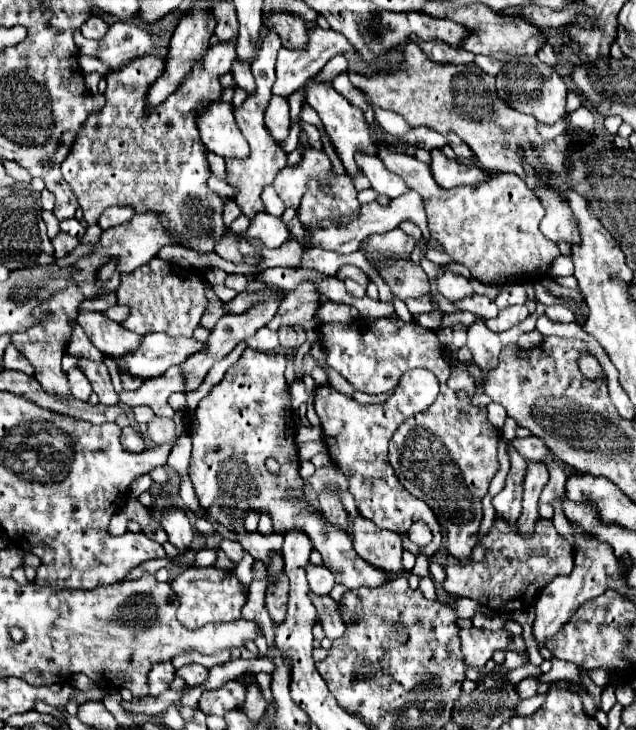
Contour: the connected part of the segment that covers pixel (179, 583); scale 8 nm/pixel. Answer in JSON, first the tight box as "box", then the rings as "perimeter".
{"box":[172,566,246,630],"perimeter":[[[214,566],[208,568],[188,568],[184,570],[174,582],[172,590],[180,598],[178,608],[178,620],[186,624],[190,630],[196,630],[208,622],[222,622],[222,620],[234,620],[240,618],[240,610],[246,602],[246,590],[238,582],[238,578],[230,572],[222,572]]]}

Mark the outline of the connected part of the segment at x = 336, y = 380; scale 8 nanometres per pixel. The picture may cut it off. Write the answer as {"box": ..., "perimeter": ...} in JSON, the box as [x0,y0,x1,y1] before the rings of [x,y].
{"box":[326,368,356,396],"perimeter":[[[326,368],[326,372],[328,372],[328,378],[330,378],[330,386],[334,386],[334,388],[336,388],[340,394],[354,396],[356,388],[354,388],[350,382],[346,382],[346,378],[342,378],[340,374],[336,374],[332,368]]]}

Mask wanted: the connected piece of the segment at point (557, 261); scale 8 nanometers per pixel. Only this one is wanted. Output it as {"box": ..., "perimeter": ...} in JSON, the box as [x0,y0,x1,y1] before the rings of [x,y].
{"box":[550,256,572,276],"perimeter":[[[558,256],[552,262],[550,276],[570,276],[572,274],[572,256]]]}

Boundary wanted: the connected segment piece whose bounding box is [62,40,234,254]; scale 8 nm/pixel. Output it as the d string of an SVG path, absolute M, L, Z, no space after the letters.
M234 40L210 46L202 70L194 70L174 94L152 110L146 110L144 96L146 86L162 74L162 58L154 54L136 58L106 76L106 106L86 118L62 162L62 176L78 196L88 225L98 223L106 206L130 204L136 212L158 212L178 244L202 254L214 252L214 238L226 228L222 222L224 204L206 186L210 168L194 126L194 106L206 98L220 98L218 78L230 72L232 62Z

